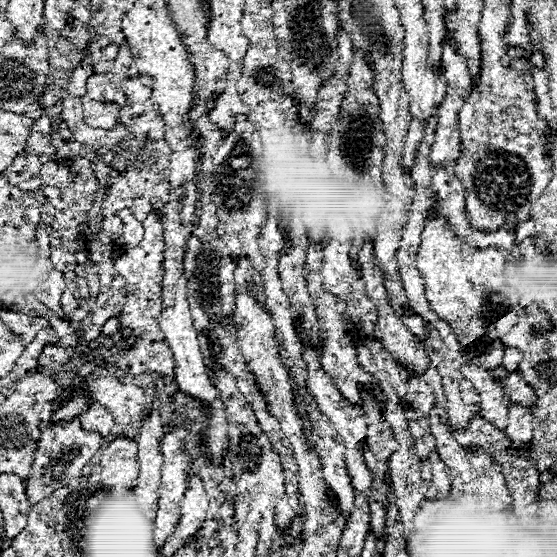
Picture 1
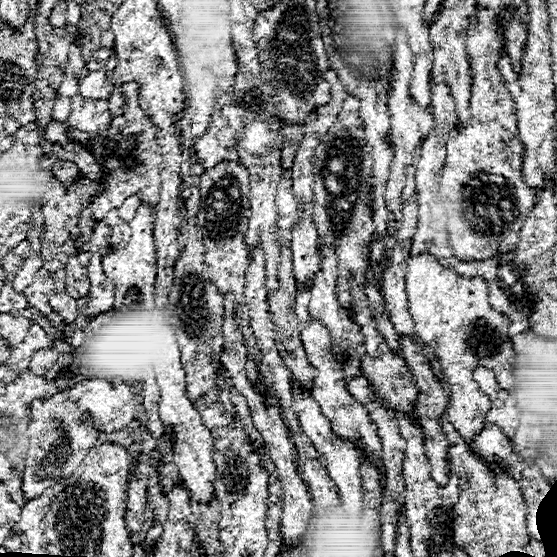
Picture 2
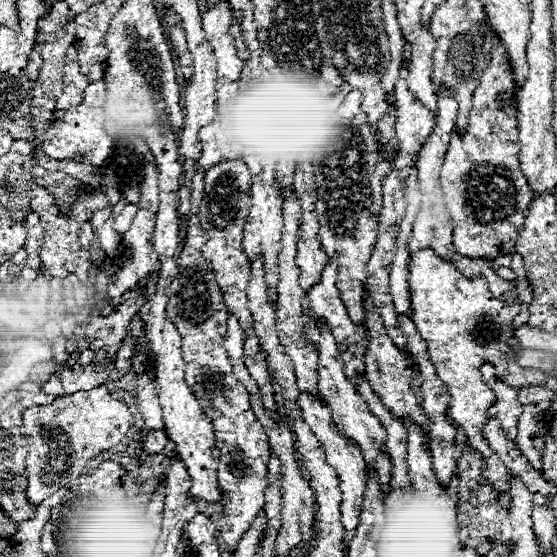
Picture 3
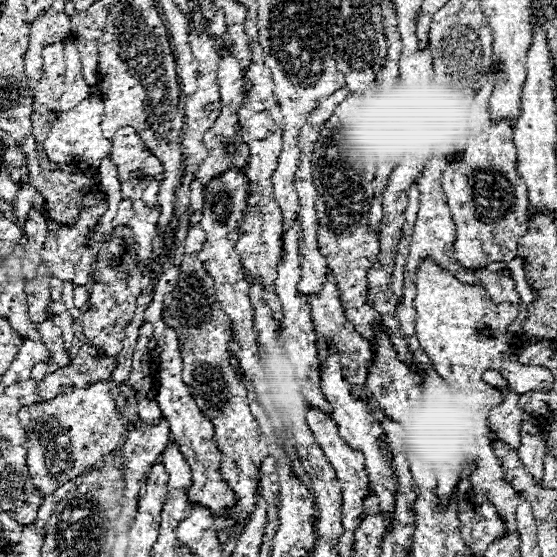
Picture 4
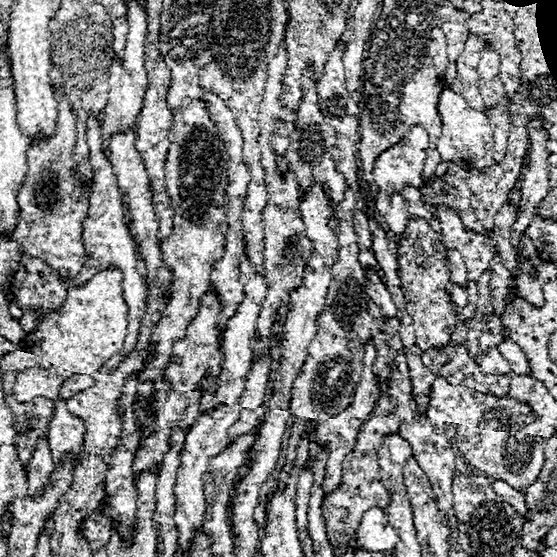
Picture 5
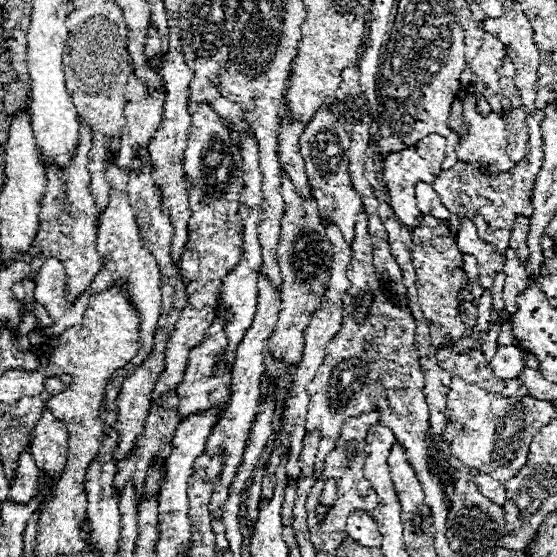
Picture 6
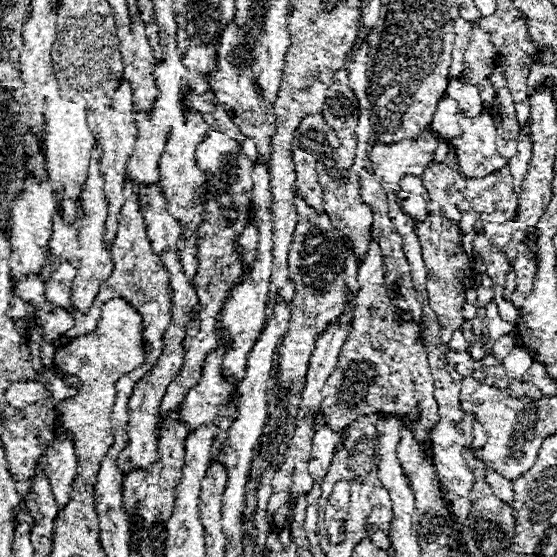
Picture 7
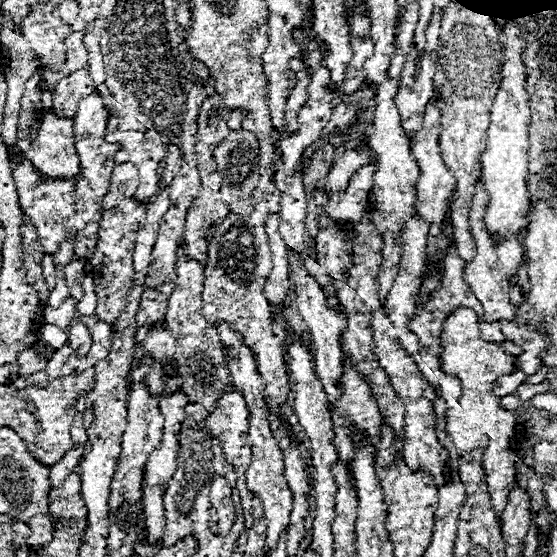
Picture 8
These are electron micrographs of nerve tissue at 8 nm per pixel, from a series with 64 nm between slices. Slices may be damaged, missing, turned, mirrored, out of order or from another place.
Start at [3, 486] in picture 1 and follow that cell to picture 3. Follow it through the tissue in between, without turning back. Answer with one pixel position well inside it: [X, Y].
[0, 528]

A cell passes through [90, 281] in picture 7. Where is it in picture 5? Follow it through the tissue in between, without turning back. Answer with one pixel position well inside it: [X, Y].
[52, 205]

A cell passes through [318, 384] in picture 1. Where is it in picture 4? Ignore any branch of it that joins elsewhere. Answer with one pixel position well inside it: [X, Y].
[349, 466]

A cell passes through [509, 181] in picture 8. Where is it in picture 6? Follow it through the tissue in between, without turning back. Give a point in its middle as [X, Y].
[54, 119]

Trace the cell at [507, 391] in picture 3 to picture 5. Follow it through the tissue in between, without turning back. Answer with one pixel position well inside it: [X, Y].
[66, 432]

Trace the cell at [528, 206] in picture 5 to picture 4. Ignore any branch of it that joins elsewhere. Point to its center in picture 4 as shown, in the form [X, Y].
[5, 188]

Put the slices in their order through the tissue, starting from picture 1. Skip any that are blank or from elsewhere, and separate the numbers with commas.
1, 2, 3, 4, 5, 6, 7, 8

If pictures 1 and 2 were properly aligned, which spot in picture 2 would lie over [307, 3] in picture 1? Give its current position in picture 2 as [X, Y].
[293, 26]

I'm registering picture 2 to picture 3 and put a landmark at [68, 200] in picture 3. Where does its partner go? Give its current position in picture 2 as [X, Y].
[70, 189]

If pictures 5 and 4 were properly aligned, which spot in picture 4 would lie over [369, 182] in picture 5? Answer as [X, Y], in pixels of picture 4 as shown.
[171, 185]

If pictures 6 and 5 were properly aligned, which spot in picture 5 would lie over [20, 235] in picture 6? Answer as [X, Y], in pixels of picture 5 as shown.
[4, 232]

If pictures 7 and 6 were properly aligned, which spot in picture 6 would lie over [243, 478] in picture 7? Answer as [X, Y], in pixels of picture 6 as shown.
[232, 476]

